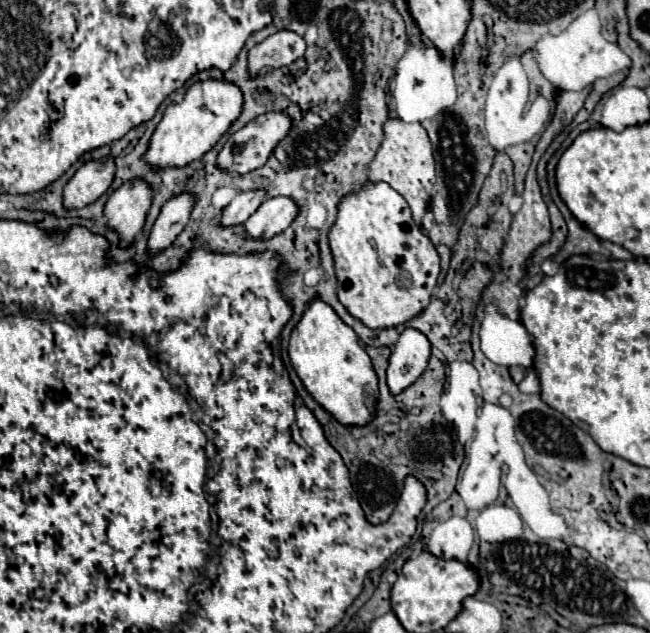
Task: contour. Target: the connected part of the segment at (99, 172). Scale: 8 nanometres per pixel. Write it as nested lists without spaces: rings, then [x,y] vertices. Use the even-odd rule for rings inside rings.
[[[110,158],[86,162],[72,180],[64,186],[64,206],[66,210],[84,208],[98,200],[114,180],[114,162]]]

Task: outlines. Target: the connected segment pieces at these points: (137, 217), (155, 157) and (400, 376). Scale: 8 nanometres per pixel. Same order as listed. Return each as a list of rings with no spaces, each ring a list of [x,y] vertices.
[[[142,180],[126,182],[110,194],[104,206],[104,216],[108,220],[108,228],[118,234],[120,248],[130,248],[142,232],[150,202],[152,192]]]
[[[206,80],[192,84],[182,102],[172,102],[166,110],[162,120],[158,122],[150,146],[144,154],[146,164],[150,168],[162,170],[162,168],[182,168],[188,162],[194,162],[202,158],[230,128],[230,124],[240,116],[242,112],[242,92],[238,86],[224,82],[224,80]]]
[[[406,328],[398,342],[394,344],[394,350],[388,360],[388,388],[390,394],[400,394],[406,390],[406,386],[414,384],[420,374],[426,370],[430,358],[430,342],[428,338],[416,330],[416,328]]]

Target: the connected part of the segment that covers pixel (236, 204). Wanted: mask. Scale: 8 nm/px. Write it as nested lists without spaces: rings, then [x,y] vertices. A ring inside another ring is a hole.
[[[248,190],[236,194],[236,198],[222,210],[220,226],[236,226],[244,224],[264,202],[264,192],[260,190]]]

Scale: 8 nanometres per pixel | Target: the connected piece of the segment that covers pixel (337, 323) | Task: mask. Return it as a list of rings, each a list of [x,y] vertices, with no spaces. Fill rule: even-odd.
[[[312,298],[290,336],[290,360],[306,390],[342,424],[368,424],[376,412],[378,378],[370,356],[350,326],[334,314],[334,308]]]

